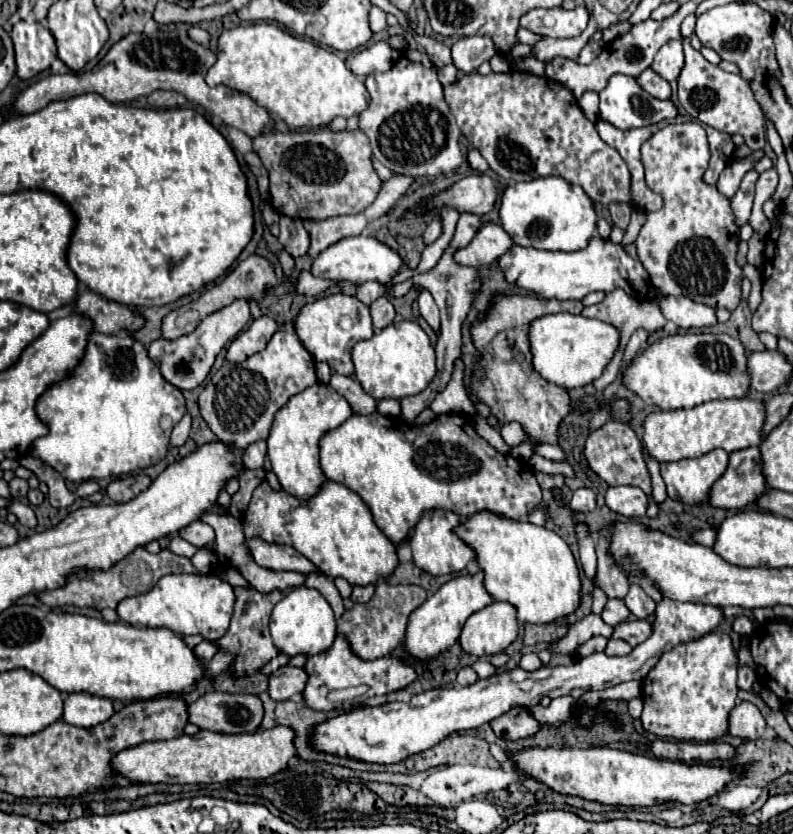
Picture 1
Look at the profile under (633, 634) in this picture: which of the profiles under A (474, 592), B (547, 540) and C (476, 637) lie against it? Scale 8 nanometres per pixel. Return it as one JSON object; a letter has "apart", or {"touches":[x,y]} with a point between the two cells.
{"A":"apart","B":"apart","C":"apart"}

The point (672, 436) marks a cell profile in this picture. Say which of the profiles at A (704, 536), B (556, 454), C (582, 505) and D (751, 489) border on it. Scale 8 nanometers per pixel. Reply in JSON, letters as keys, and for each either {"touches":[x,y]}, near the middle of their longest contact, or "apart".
{"A":"apart","B":"apart","C":"apart","D":{"touches":[744,448]}}

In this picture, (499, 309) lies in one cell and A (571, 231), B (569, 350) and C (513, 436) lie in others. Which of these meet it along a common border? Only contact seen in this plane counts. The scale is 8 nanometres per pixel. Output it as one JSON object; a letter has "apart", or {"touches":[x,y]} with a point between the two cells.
{"A":"apart","B":{"touches":[531,351]},"C":{"touches":[508,424]}}

